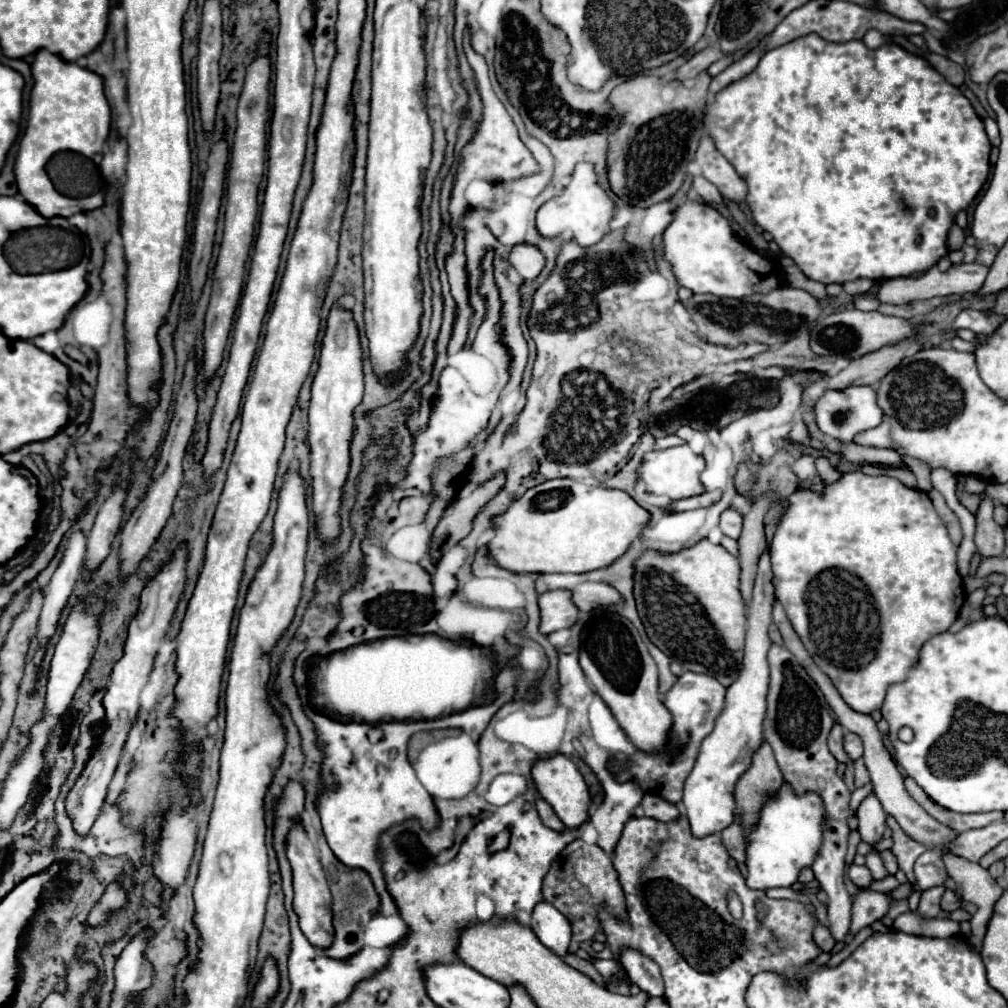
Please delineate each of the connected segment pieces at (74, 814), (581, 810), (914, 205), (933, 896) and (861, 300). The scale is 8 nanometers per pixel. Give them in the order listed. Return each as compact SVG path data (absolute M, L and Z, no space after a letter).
M185 544L179 546L175 550L175 556L171 560L171 564L163 566L163 570L145 586L145 590L141 592L141 604L139 604L139 612L135 614L135 618L129 624L129 636L125 642L125 656L115 664L113 672L111 672L111 682L107 686L107 694L103 700L105 712L107 712L107 732L101 736L101 742L97 744L97 752L93 754L93 758L87 762L85 770L81 772L77 784L71 788L65 804L67 804L67 812L73 818L75 830L79 834L87 834L91 824L95 822L103 802L105 802L105 794L109 788L109 782L115 774L117 768L117 760L121 754L121 746L125 744L125 738L135 722L135 714L137 714L137 700L139 700L139 692L145 686L151 668L153 668L153 660L159 648L161 638L165 636L165 630L169 626L169 620L177 608L183 584L185 584L185 570L187 570L187 548Z
M555 754L551 758L539 760L533 770L533 780L535 786L539 790L539 796L551 804L551 808L555 810L555 814L559 816L559 820L567 826L567 828L579 828L587 818L589 818L589 804L591 804L591 796L587 790L587 784L581 776L581 772L577 770L577 766L573 764L573 760L569 756L563 754Z
M809 34L767 52L759 66L745 78L723 88L713 104L707 104L705 126L709 136L715 140L717 150L735 166L735 170L747 180L749 194L747 204L753 212L755 222L773 236L785 256L801 268L801 272L823 284L845 284L859 278L869 280L891 280L915 272L925 272L937 264L947 250L947 232L955 222L959 210L965 210L989 176L989 154L991 142L987 138L983 120L975 114L971 102L963 92L949 84L923 56L911 54L897 44L883 44L877 50L869 50L859 42L827 42L817 34Z
M935 886L935 888L923 890L917 912L923 914L923 916L929 916L929 918L935 918L935 916L939 914L939 910L941 910L941 908L939 908L941 894L943 894L943 886Z
M871 292L871 294L865 294L865 296L857 296L855 300L853 300L853 306L857 308L857 310L877 310L877 306L879 306L881 302L877 300L877 296Z

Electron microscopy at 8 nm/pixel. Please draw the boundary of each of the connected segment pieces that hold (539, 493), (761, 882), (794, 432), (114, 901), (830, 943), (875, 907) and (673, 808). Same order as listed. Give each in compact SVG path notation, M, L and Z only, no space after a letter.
M561 478L547 480L539 486L529 488L519 500L515 500L509 510L493 518L495 538L489 542L493 560L511 572L591 572L613 564L621 558L629 546L643 534L649 526L651 514L641 508L627 492L611 490L603 486L589 486L579 480Z
M783 784L775 798L763 804L759 826L747 836L747 886L757 890L793 886L799 870L811 866L821 846L825 810L819 794L795 794L791 786Z
M797 420L797 422L793 424L793 428L791 428L791 432L789 432L789 440L795 442L795 444L803 444L803 446L809 444L811 436L809 436L807 424L805 424L803 420Z
M111 882L105 888L99 902L91 908L91 912L87 916L87 924L93 928L99 924L105 924L113 912L119 912L125 906L127 906L127 892L123 890L121 882Z
M815 924L815 928L813 928L813 940L815 940L815 944L817 944L823 952L831 952L833 946L835 946L835 940L831 938L829 930L827 930L823 924Z
M859 890L853 900L851 910L851 934L857 934L861 928L871 926L873 922L881 920L889 910L889 896L871 892L871 890Z
M645 794L641 808L645 810L645 816L651 816L651 818L661 820L661 822L671 822L671 820L679 818L677 804L671 804L671 802L667 802L659 796L653 796L653 794Z

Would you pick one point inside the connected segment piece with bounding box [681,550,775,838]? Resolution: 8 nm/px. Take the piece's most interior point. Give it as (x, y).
(726, 753)

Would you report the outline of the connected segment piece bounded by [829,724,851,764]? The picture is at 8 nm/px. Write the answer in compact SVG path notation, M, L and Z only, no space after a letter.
M835 724L833 730L831 730L831 734L829 734L829 750L831 750L831 754L833 754L839 762L843 762L843 764L851 762L851 758L849 758L847 752L843 750L843 726L841 726L841 724Z

